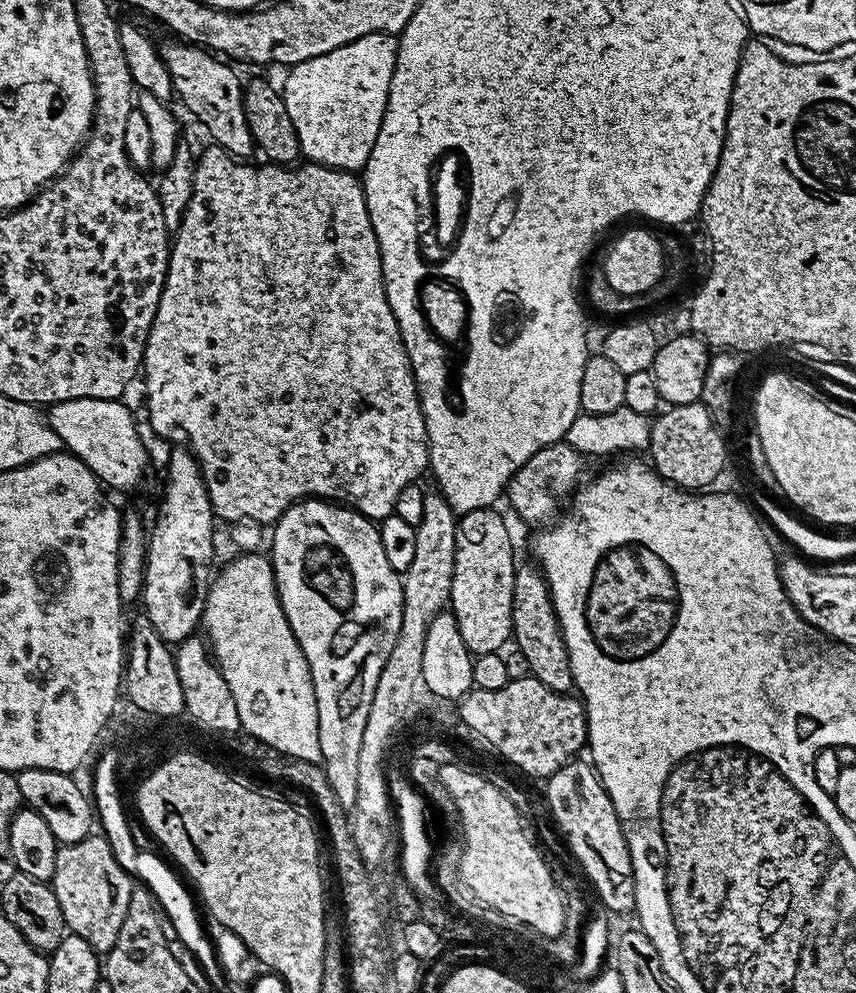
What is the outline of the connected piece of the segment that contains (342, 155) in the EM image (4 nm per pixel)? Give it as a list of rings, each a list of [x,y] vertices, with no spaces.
[[[371,32],[366,38],[346,42],[338,50],[318,54],[318,58],[298,62],[287,69],[282,95],[298,134],[300,151],[311,163],[343,168],[353,174],[363,169],[378,139],[382,114],[386,114],[397,43],[391,32]]]

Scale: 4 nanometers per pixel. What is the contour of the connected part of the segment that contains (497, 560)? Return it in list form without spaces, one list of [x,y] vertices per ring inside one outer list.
[[[491,507],[465,512],[456,525],[450,611],[460,632],[459,643],[465,644],[476,656],[500,652],[503,644],[513,639],[512,591],[518,559],[512,553],[508,524],[496,511]]]

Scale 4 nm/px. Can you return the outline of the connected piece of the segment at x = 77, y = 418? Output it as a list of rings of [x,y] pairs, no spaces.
[[[74,398],[51,405],[47,409],[46,419],[54,434],[58,434],[61,445],[77,456],[96,475],[101,485],[109,489],[117,488],[120,492],[128,492],[139,486],[148,468],[148,452],[136,429],[136,420],[124,402]]]

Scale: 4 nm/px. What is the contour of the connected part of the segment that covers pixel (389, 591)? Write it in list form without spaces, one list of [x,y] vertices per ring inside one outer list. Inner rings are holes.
[[[319,498],[298,500],[280,515],[271,532],[270,559],[272,573],[276,579],[276,594],[280,598],[282,610],[290,622],[290,630],[294,630],[294,638],[306,658],[314,686],[314,698],[318,706],[318,746],[322,750],[324,777],[328,779],[328,784],[341,805],[352,806],[355,805],[358,794],[358,754],[362,751],[362,734],[366,730],[366,718],[370,718],[370,702],[374,702],[374,690],[378,686],[378,677],[382,675],[382,666],[386,666],[386,658],[390,658],[390,650],[394,650],[394,642],[398,642],[398,630],[402,626],[404,581],[401,573],[396,572],[394,566],[390,566],[390,562],[386,558],[386,550],[382,550],[379,527],[355,508],[341,506],[339,503]]]

